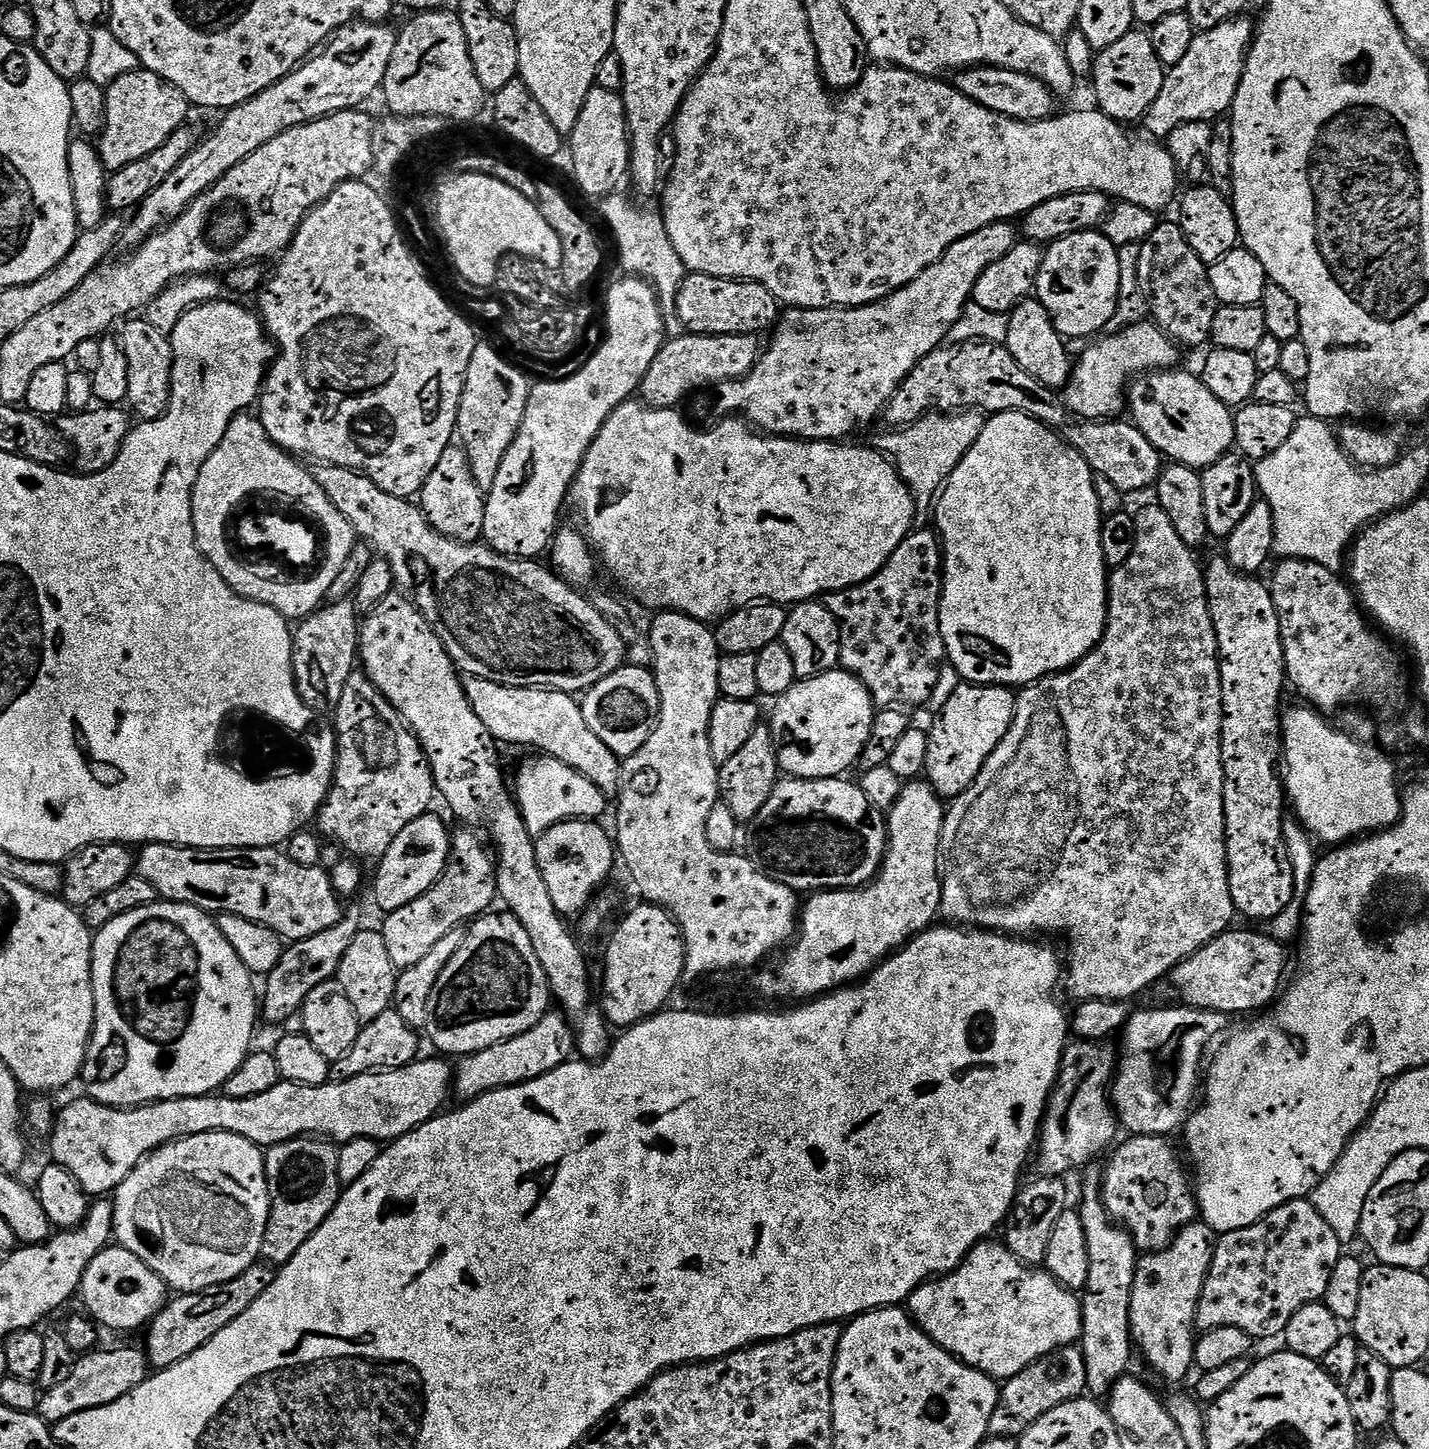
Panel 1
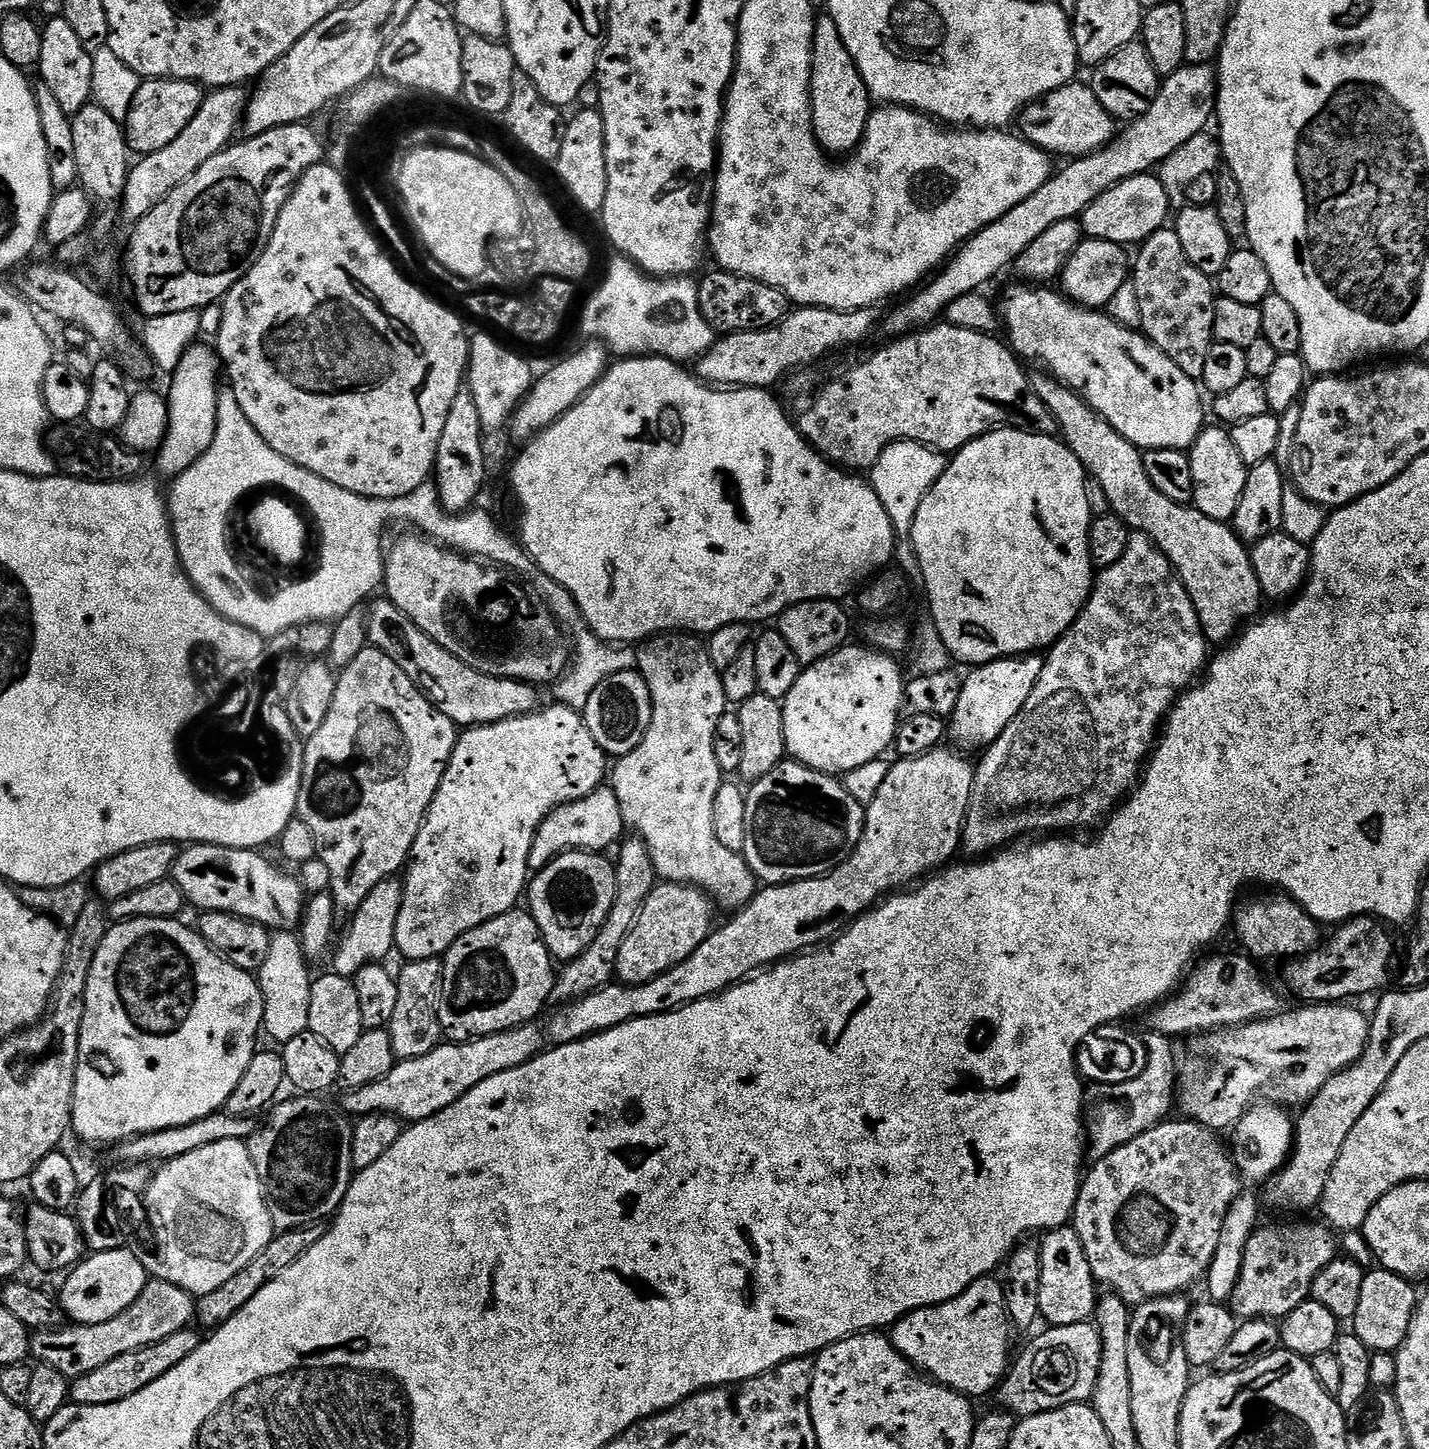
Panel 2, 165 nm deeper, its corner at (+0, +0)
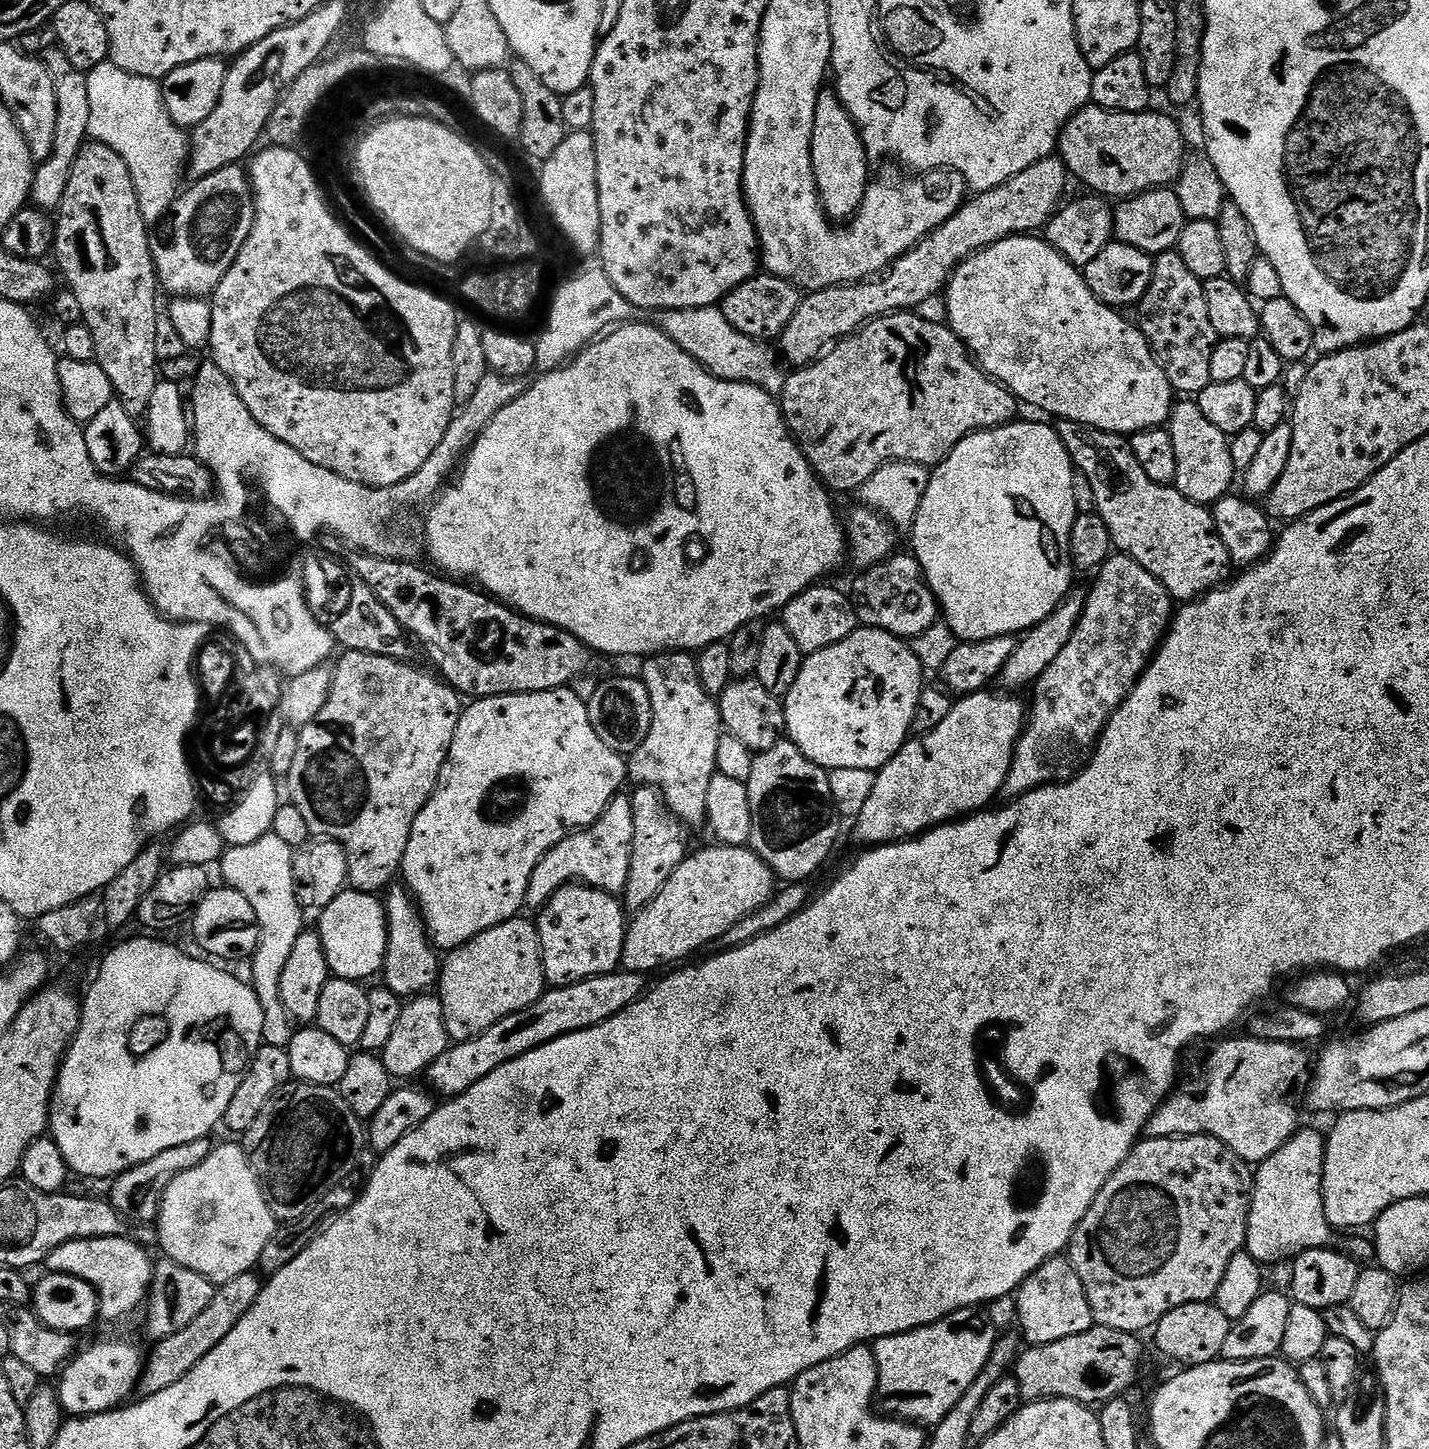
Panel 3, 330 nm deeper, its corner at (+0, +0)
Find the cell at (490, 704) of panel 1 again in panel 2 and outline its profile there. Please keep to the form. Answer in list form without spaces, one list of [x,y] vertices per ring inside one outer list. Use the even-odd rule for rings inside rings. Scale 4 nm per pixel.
[[[376,598],[371,601],[371,604],[367,609],[367,643],[371,647],[382,650],[390,658],[394,658],[394,662],[398,662],[398,666],[402,666],[402,670],[406,670],[409,676],[415,679],[420,686],[420,691],[435,704],[436,709],[442,714],[446,714],[446,718],[450,718],[457,726],[493,724],[499,720],[505,720],[507,716],[524,716],[527,712],[537,711],[537,689],[533,685],[526,684],[522,680],[487,676],[474,670],[470,666],[466,666],[466,662],[454,658],[454,654],[450,654],[450,650],[442,650],[442,646],[438,646],[438,642],[434,642],[434,638],[430,638],[417,624],[410,622],[410,618],[406,618],[406,614],[402,614],[402,610],[398,610],[398,606],[394,606],[391,600]]]

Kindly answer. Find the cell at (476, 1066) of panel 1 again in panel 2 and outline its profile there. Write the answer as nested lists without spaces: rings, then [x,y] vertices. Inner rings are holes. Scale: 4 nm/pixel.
[[[625,839],[619,845],[620,853],[614,856],[616,866],[614,906],[610,906],[610,914],[606,918],[606,922],[602,922],[602,926],[590,942],[590,946],[586,946],[586,950],[582,954],[578,954],[578,958],[567,961],[561,967],[564,969],[559,969],[556,985],[552,988],[551,1003],[553,1005],[563,1006],[579,1000],[581,996],[589,996],[591,992],[595,992],[597,988],[603,988],[605,984],[613,983],[618,962],[618,950],[622,950],[622,942],[626,942],[626,934],[630,934],[646,898],[650,898],[650,894],[658,883],[654,862],[650,858],[650,850],[643,840],[631,839]]]

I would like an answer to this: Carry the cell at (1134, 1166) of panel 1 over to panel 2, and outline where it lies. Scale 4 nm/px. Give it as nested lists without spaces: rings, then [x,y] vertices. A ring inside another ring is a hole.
[[[1169,1118],[1164,1123],[1138,1134],[1126,1146],[1118,1146],[1106,1158],[1087,1169],[1076,1196],[1071,1227],[1075,1228],[1086,1250],[1090,1270],[1097,1285],[1121,1296],[1129,1306],[1144,1304],[1159,1296],[1183,1293],[1212,1265],[1220,1245],[1222,1222],[1230,1206],[1242,1194],[1242,1177],[1236,1161],[1219,1135],[1193,1120]]]

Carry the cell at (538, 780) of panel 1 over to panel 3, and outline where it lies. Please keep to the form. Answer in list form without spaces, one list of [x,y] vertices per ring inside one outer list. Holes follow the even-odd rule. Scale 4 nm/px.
[[[628,794],[615,796],[610,806],[589,828],[572,832],[538,862],[526,890],[525,905],[530,909],[545,908],[554,894],[568,884],[588,884],[603,892],[623,893],[630,874],[630,854],[634,842],[634,806]]]

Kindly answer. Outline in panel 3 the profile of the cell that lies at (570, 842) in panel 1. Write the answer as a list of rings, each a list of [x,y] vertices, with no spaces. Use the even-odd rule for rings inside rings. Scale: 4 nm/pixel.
[[[568,884],[545,908],[539,909],[540,920],[535,921],[540,935],[540,956],[544,960],[544,979],[552,988],[574,986],[595,976],[604,976],[617,971],[622,964],[624,934],[626,931],[626,909],[613,893],[591,888],[588,884]]]

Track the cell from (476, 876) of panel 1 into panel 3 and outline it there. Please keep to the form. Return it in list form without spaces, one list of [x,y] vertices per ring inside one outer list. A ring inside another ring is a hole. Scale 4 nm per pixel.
[[[571,687],[545,692],[523,692],[517,696],[481,696],[469,704],[472,705],[469,708],[467,705],[460,713],[458,730],[454,730],[454,742],[450,742],[450,750],[444,759],[444,769],[440,775],[440,787],[418,814],[410,830],[410,842],[406,842],[406,854],[400,867],[403,883],[420,905],[420,913],[424,915],[424,929],[428,931],[428,939],[440,950],[461,948],[480,933],[519,917],[520,908],[525,907],[526,890],[530,886],[530,878],[538,862],[542,862],[545,854],[554,846],[558,846],[558,842],[562,842],[569,834],[581,832],[583,828],[589,828],[594,822],[598,822],[598,818],[610,806],[612,799],[621,795],[623,788],[620,787],[623,786],[624,780],[626,784],[629,779],[625,757],[610,750],[610,746],[606,746],[606,742],[598,738],[598,730],[594,730],[590,722],[587,703],[580,700]]]

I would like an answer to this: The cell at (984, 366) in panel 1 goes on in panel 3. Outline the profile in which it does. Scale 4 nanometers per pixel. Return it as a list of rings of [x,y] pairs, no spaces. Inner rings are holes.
[[[915,311],[870,320],[818,362],[795,369],[785,379],[778,403],[792,439],[804,451],[821,484],[833,493],[855,493],[883,464],[941,464],[970,434],[1013,423],[1018,409],[1016,397],[976,365],[947,323],[926,322]]]

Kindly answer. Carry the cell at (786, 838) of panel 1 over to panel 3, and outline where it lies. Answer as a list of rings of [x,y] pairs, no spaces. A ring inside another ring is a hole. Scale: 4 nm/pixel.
[[[785,738],[779,740],[770,750],[754,755],[754,767],[747,782],[750,794],[750,838],[752,851],[770,866],[772,873],[784,882],[808,882],[808,879],[828,860],[828,855],[840,840],[842,817],[832,804],[828,772],[819,768],[798,746]]]

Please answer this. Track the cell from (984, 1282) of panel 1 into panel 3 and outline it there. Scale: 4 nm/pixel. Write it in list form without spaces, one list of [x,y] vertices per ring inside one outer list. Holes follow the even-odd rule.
[[[963,1308],[930,1326],[922,1326],[918,1330],[903,1332],[897,1336],[878,1338],[871,1350],[876,1359],[878,1382],[875,1395],[889,1417],[903,1420],[909,1424],[921,1426],[935,1426],[950,1414],[950,1409],[974,1386],[974,1378],[982,1374],[986,1362],[996,1345],[997,1329],[992,1329],[992,1324],[983,1316],[983,1311],[976,1308]]]

